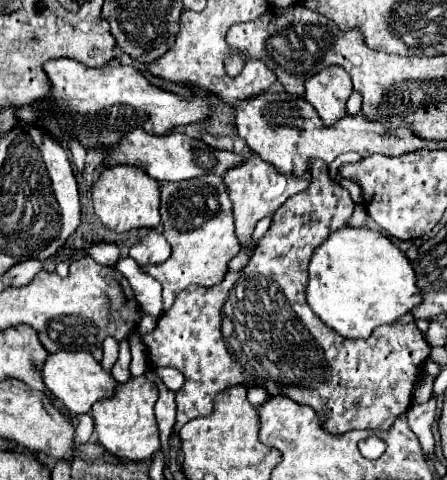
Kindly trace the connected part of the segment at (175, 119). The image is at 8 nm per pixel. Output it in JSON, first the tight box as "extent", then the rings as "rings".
{"extent":[18,58,212,148],"rings":[[[56,58],[44,64],[48,78],[52,80],[52,96],[36,108],[18,108],[20,124],[40,124],[60,144],[70,138],[78,138],[86,148],[98,144],[116,144],[122,134],[140,126],[150,134],[166,134],[172,128],[204,122],[212,114],[208,94],[192,94],[188,98],[154,86],[146,76],[122,64],[106,64],[104,68],[90,68],[72,58]]]}

